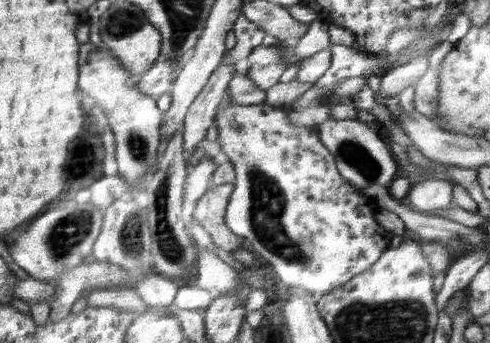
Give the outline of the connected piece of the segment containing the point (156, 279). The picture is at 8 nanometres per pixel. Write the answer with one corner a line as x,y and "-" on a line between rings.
150,274
135,282
132,287
148,308
172,305
178,291
178,284
172,278
159,274

